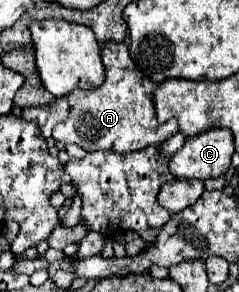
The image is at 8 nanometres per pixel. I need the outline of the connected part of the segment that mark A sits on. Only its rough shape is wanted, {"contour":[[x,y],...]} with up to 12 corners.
{"contour":[[125,42],[103,44],[105,82],[69,92],[53,138],[121,154],[165,142],[155,82]]}

